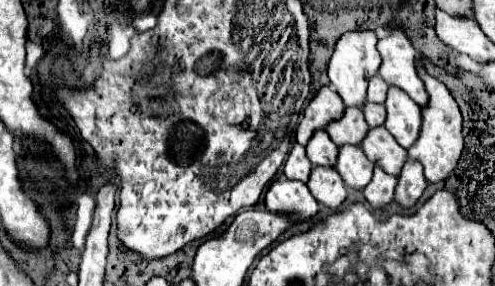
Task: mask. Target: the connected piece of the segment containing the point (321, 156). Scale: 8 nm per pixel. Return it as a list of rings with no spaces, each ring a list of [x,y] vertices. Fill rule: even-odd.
[[[322,130],[314,132],[314,136],[306,144],[306,154],[314,166],[334,166],[338,156],[338,146],[330,140],[328,132]]]

